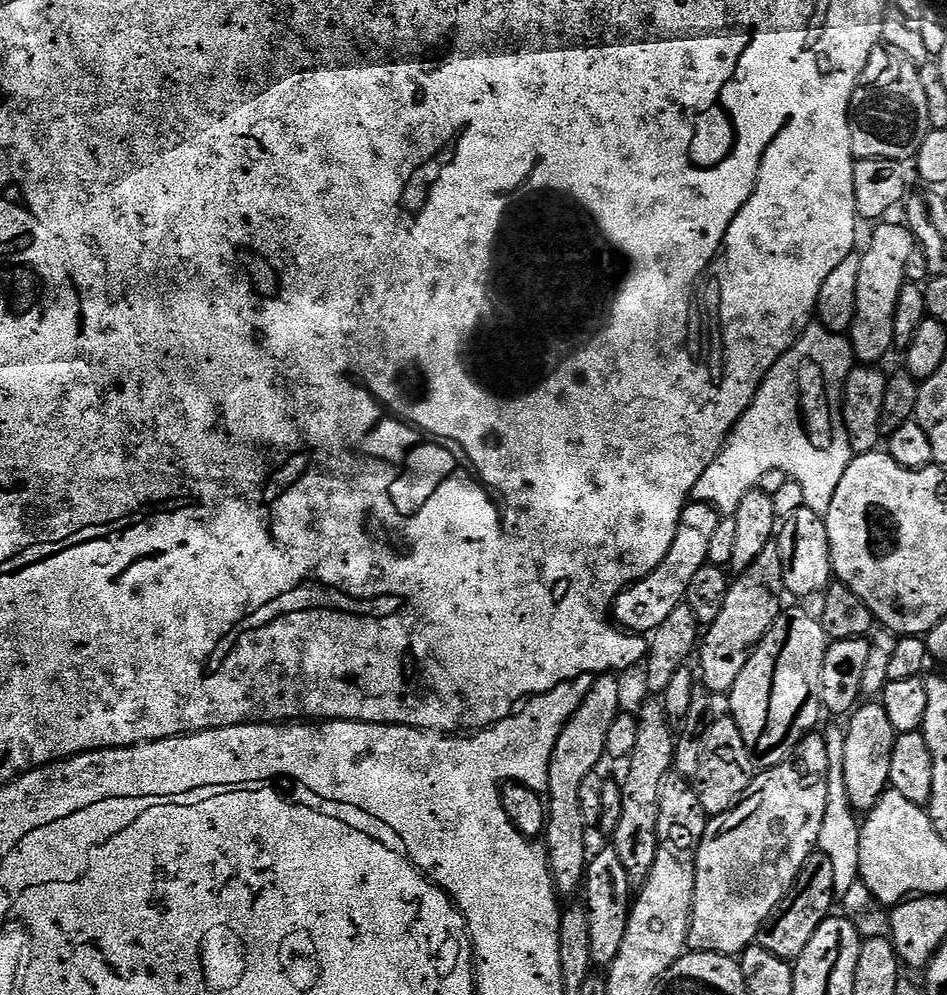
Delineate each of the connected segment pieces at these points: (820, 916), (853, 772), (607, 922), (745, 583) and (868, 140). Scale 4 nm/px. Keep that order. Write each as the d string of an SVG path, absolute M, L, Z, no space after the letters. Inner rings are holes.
M817 850L802 866L798 878L784 896L784 901L768 917L764 929L760 931L758 937L759 947L770 950L770 954L774 954L778 958L794 962L804 953L806 946L810 946L810 938L814 938L818 926L828 919L833 911L832 900L836 899L834 868L830 866L830 858L826 858Z
M864 702L851 713L848 728L844 732L844 785L848 801L857 813L867 814L880 796L889 787L890 754L894 754L894 742L898 733L890 726L890 718L886 718L883 703Z
M606 846L606 849L596 853L589 861L586 878L588 885L585 887L584 905L589 919L591 960L595 967L611 967L618 950L621 949L622 938L625 937L631 912L631 901L633 895L632 881L626 874L625 867L617 858L616 849ZM632 887L632 889L630 888Z
M773 542L766 546L766 550L762 550L762 554L758 554L758 558L754 558L754 562L745 572L739 573L731 581L726 602L722 605L722 614L718 614L714 624L707 625L699 641L698 676L709 692L731 692L734 682L738 682L738 674L742 674L742 666L746 666L750 654L763 638L765 629L780 617L780 596L784 595L784 567L780 546ZM739 624L749 624L752 628L736 628Z
M887 42L872 49L866 62L864 72L856 83L852 95L852 106L848 110L850 122L850 138L852 139L852 154L856 160L866 158L886 158L887 160L911 161L922 146L926 134L930 131L928 111L926 110L926 94L922 90L920 69L898 46Z

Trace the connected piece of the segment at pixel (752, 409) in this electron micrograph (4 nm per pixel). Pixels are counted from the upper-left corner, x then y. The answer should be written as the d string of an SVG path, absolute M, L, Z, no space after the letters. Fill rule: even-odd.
M819 322L809 324L790 351L768 371L750 406L732 428L718 458L714 458L706 474L694 482L691 499L697 504L708 504L721 517L732 518L738 510L738 502L742 502L742 498L746 498L746 494L759 485L762 474L770 470L782 470L789 480L802 486L804 506L814 510L814 514L825 516L830 510L834 490L838 490L838 482L842 482L842 474L846 474L846 466L850 466L854 455L844 429L842 407L844 383L853 367L852 345L841 333L826 330Z

